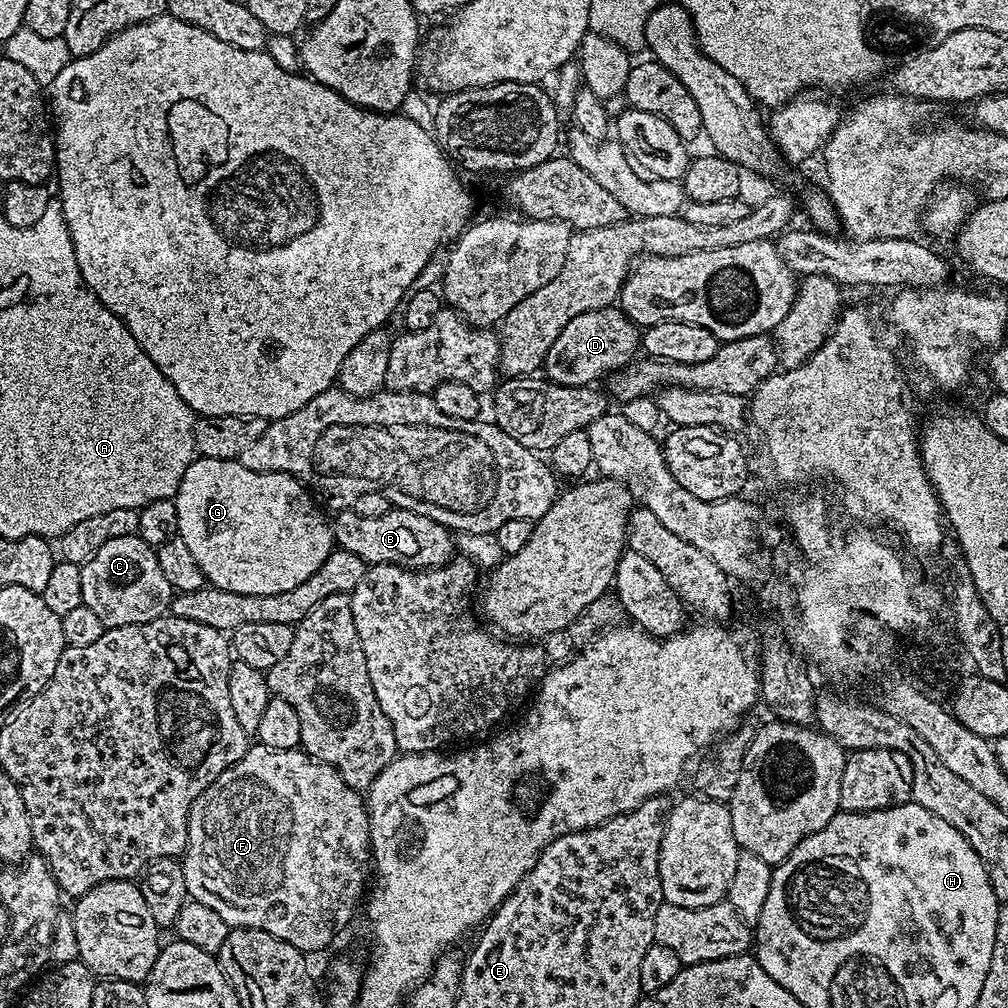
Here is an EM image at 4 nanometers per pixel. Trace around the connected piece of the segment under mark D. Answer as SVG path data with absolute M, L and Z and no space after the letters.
M619 307L599 308L578 314L566 322L562 334L554 338L554 346L546 354L542 372L554 384L583 388L595 385L596 379L633 363L642 344L641 329Z

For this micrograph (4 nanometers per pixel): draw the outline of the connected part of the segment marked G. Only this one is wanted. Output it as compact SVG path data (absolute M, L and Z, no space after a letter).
M200 456L193 460L192 465L186 470L174 499L178 506L178 535L182 538L182 542L186 542L190 554L194 554L194 562L198 562L205 581L213 588L234 590L234 594L266 594L267 596L282 594L282 590L294 590L294 586L302 586L302 582L313 576L318 566L322 566L322 562L326 562L326 558L334 551L329 517L327 515L324 517L320 513L321 505L314 499L313 493L299 480L295 480L285 472L255 472L246 470L246 466L242 466L239 460L219 460Z

